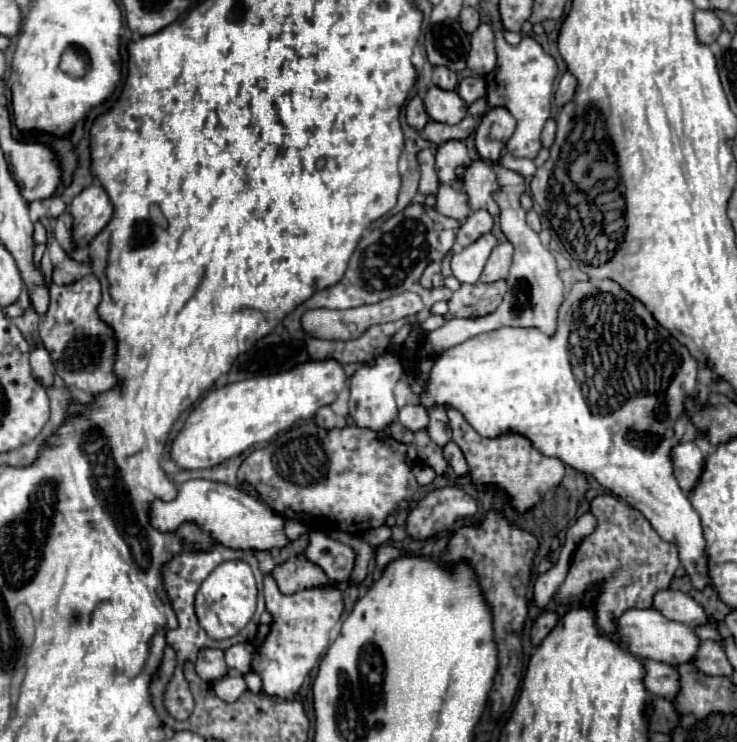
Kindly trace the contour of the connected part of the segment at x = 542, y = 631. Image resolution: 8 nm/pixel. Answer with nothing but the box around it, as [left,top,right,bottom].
[531,611,557,647]

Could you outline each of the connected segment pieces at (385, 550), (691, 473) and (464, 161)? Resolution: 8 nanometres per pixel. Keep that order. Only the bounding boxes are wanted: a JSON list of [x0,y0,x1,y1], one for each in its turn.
[[377,545,407,571],[673,441,703,493],[435,141,471,185]]

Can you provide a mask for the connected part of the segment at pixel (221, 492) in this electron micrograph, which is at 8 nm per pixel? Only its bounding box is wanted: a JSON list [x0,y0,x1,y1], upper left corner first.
[149,479,291,551]

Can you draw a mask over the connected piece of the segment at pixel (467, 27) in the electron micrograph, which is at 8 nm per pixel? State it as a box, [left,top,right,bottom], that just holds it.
[459,7,481,33]

